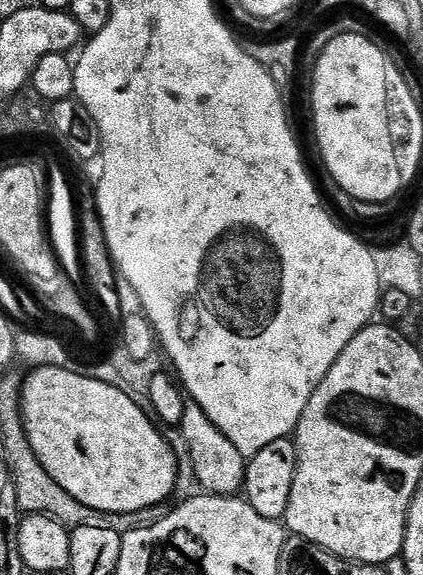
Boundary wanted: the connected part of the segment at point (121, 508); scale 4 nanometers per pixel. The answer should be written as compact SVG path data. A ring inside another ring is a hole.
M36 367L25 384L25 390L22 396L19 396L21 413L25 419L25 433L31 442L31 450L35 450L35 454L39 458L39 462L43 462L43 470L45 476L49 480L59 482L59 486L63 486L63 490L67 490L67 494L71 494L71 498L75 498L75 502L83 502L83 506L87 506L91 510L99 510L106 512L112 516L132 517L133 512L145 512L148 508L153 508L156 504L161 504L173 491L177 488L177 456L173 453L171 445L165 441L165 436L160 432L162 429L151 419L150 413L144 407L140 408L136 404L134 397L130 395L124 387L117 387L108 384L105 381L99 381L84 371L72 372L72 367Z

